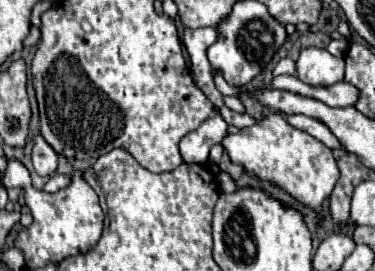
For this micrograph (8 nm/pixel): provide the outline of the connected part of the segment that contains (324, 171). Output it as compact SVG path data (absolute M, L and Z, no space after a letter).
M271 112L249 128L241 128L237 134L225 136L221 144L231 162L241 166L249 176L279 186L313 212L323 210L323 202L329 198L339 178L339 168L333 152L307 132L293 128L277 112Z

